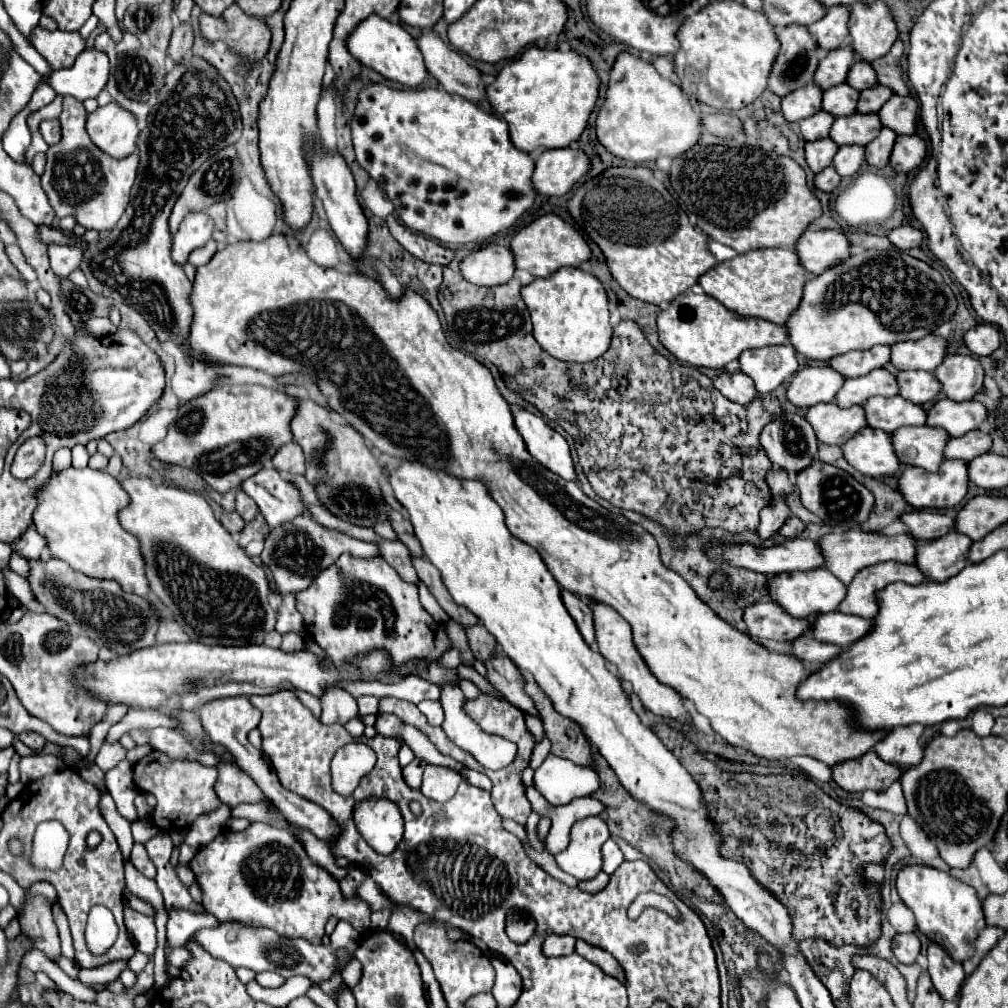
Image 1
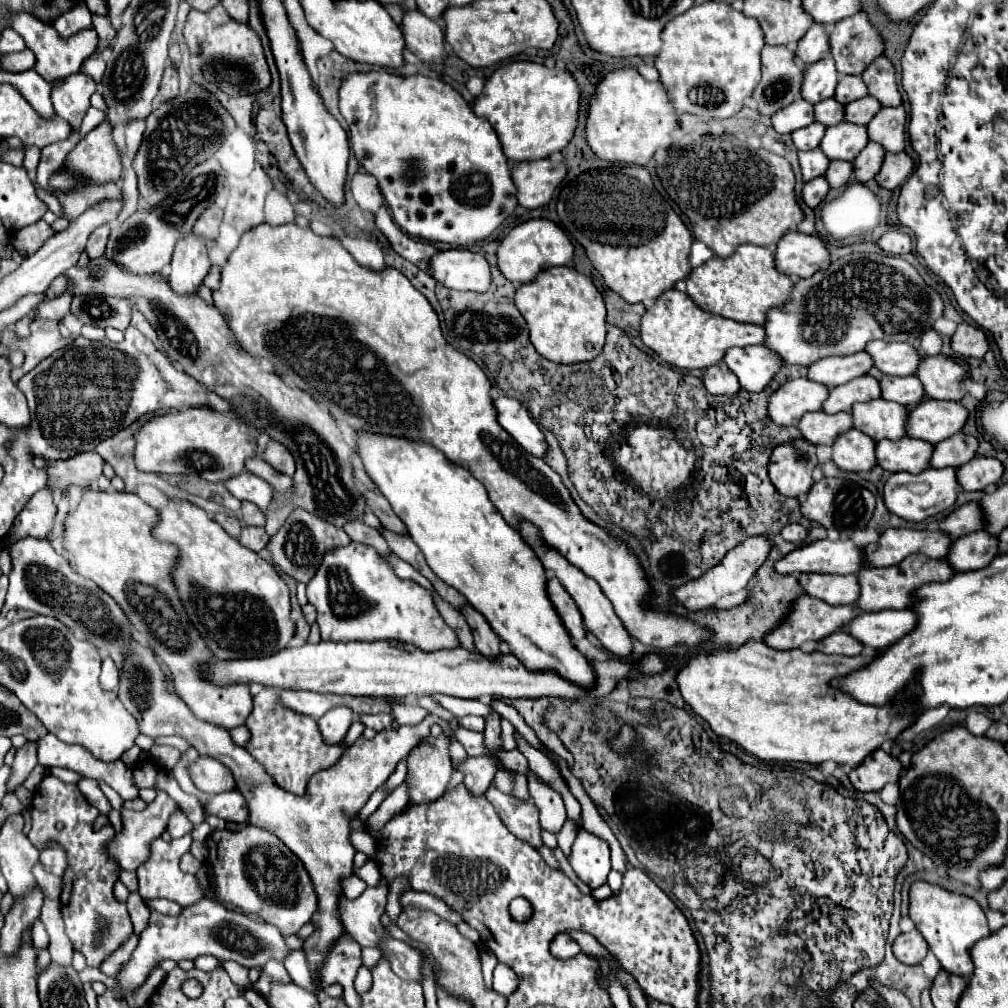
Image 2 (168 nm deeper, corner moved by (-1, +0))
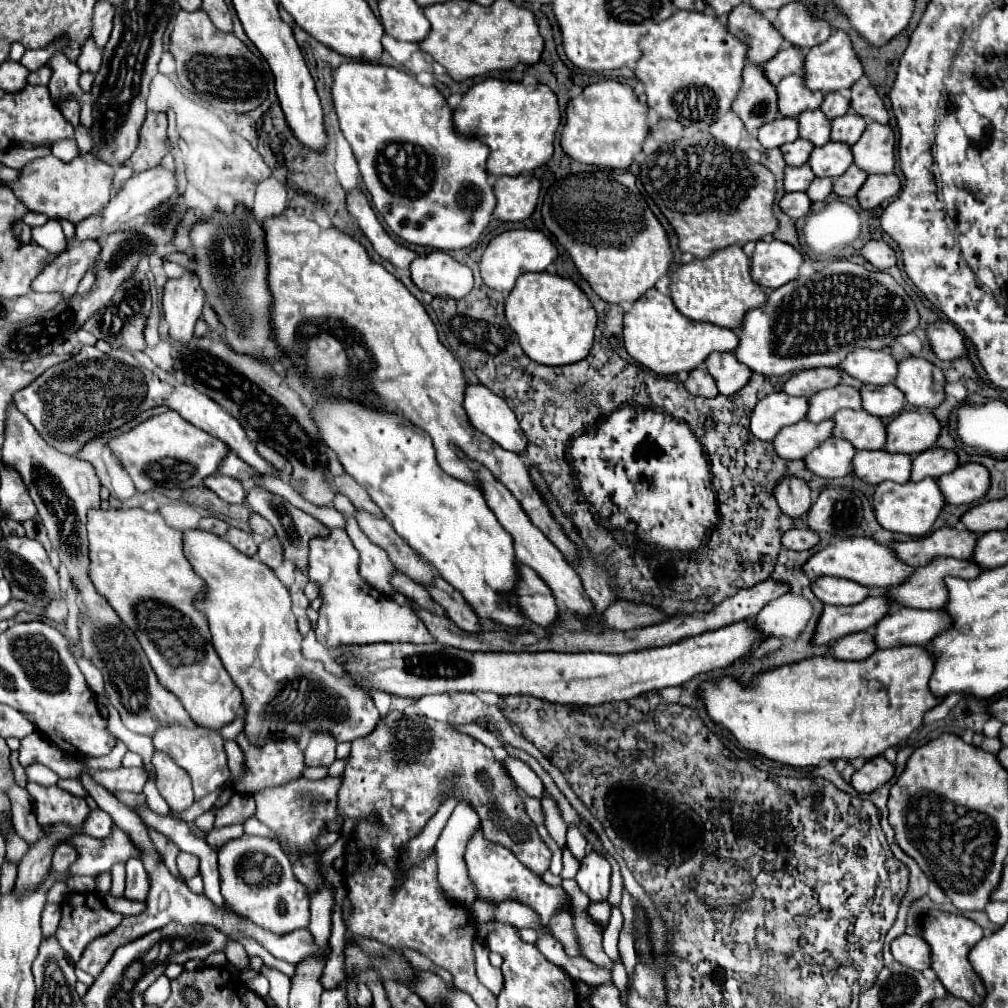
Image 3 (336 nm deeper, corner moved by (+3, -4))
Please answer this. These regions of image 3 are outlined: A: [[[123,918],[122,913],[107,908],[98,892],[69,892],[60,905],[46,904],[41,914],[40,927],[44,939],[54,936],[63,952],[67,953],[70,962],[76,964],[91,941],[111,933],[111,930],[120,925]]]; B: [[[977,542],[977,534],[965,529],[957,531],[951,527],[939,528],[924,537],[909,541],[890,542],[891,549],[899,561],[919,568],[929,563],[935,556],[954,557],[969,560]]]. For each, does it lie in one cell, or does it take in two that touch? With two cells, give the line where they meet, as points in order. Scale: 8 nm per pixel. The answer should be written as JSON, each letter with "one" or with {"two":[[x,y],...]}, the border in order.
{"A":{"two":[[60,905],[60,918],[54,935]]},"B":"one"}

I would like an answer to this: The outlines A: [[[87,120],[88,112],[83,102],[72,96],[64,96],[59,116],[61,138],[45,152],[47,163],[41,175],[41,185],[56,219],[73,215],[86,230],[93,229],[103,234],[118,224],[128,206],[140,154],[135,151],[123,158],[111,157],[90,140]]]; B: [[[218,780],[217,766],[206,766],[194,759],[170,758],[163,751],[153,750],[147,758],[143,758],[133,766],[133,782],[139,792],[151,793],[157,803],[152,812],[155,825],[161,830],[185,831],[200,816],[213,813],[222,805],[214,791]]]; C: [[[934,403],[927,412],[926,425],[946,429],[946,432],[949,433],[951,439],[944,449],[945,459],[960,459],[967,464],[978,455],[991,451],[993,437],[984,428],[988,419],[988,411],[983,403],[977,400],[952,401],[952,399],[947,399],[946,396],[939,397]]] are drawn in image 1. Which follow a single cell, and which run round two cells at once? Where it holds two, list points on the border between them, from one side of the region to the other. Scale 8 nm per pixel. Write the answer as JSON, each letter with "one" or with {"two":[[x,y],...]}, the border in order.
{"A":"one","B":"one","C":{"two":[[983,427],[973,428],[960,436],[951,438]]}}

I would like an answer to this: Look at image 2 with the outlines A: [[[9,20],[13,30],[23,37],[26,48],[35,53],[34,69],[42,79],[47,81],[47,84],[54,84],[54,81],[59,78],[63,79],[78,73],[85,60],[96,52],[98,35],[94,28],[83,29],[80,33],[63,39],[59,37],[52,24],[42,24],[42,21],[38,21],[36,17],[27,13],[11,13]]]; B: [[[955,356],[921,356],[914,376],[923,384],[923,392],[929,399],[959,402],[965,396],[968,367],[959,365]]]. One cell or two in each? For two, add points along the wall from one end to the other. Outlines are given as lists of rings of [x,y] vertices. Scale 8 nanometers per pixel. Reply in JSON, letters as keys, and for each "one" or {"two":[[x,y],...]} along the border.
{"A":"one","B":"one"}

